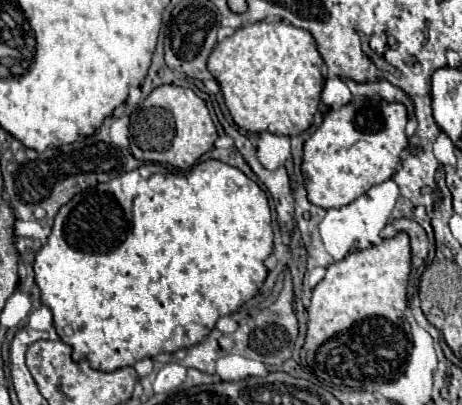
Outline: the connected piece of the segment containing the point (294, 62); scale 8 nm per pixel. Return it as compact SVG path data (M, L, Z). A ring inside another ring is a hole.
M266 16L260 22L244 20L242 26L224 26L221 18L216 48L208 58L208 70L218 80L226 108L246 132L272 132L296 136L310 128L324 86L324 60L308 30Z

